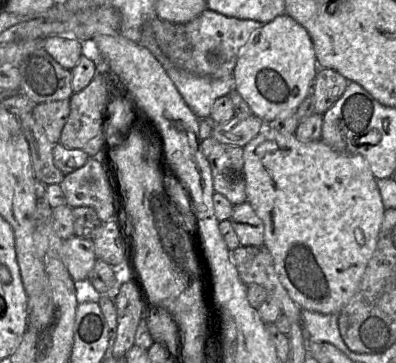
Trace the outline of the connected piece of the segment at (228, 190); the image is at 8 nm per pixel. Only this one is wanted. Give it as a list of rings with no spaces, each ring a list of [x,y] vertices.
[[[210,136],[200,142],[213,177],[213,188],[232,205],[246,201],[243,147],[223,144]]]

